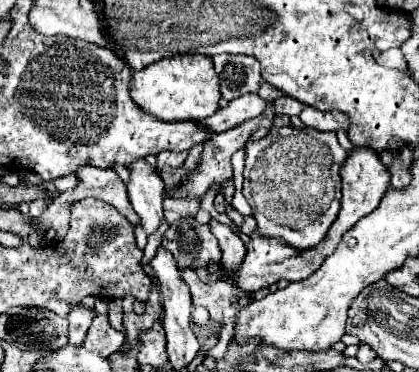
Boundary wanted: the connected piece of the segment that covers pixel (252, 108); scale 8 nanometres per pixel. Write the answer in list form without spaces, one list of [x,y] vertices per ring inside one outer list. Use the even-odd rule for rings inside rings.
[[[258,93],[252,95],[242,95],[234,101],[228,103],[228,107],[218,109],[214,115],[204,119],[204,127],[208,127],[214,133],[222,133],[226,129],[232,129],[248,119],[254,119],[264,111],[268,101],[264,101]]]

